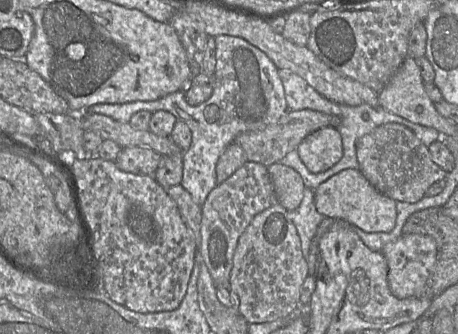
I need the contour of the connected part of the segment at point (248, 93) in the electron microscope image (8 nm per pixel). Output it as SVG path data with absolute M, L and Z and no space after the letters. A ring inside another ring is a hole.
M219 35L214 39L216 45L215 86L211 97L198 106L189 105L185 98L185 90L181 89L154 101L96 104L79 113L102 114L119 122L129 123L131 117L138 111L145 110L154 113L163 110L173 114L177 120L184 121L191 130L192 141L188 150L182 151L183 176L180 185L200 206L218 185L216 164L224 150L234 143L235 138L244 132L264 129L277 122L288 111L278 68L262 51L238 37ZM211 105L218 106L220 111L220 118L213 123L208 122L204 115L206 108Z

